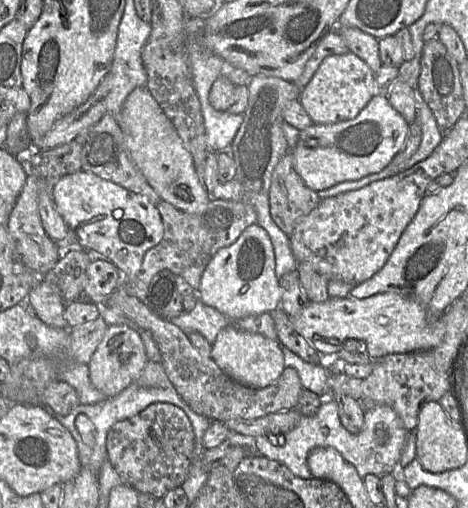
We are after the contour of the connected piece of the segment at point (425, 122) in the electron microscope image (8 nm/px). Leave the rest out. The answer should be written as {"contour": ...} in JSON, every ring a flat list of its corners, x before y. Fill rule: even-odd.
{"contour":[[417,93,417,119,421,126,422,138,417,151,404,163,403,172,416,163,428,158,443,138,443,132,437,125,430,107,418,97]]}

